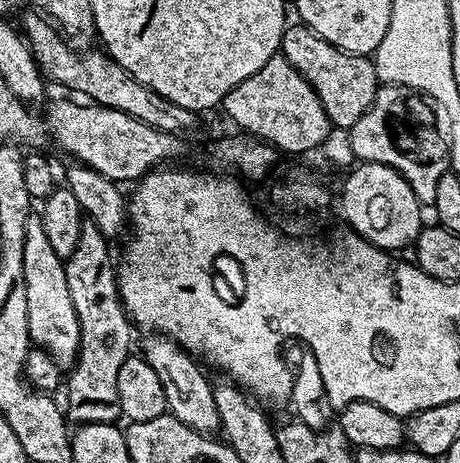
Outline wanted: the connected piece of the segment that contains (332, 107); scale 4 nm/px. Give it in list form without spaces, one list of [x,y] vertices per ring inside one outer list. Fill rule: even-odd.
[[[302,22],[288,23],[283,31],[281,55],[311,83],[332,125],[351,129],[357,118],[361,118],[361,114],[373,106],[381,87],[374,59],[346,52],[325,42],[325,38],[318,36]]]

